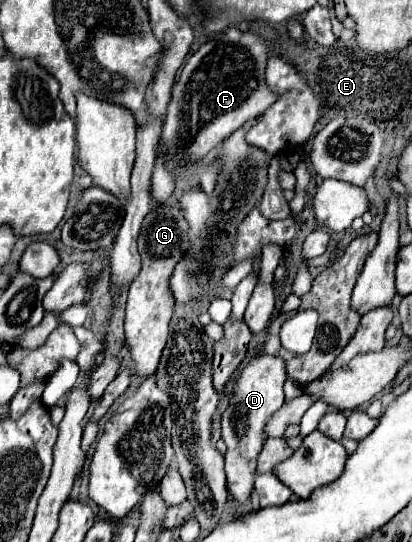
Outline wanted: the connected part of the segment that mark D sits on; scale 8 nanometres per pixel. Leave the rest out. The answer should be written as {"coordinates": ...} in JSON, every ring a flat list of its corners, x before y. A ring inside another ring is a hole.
{"coordinates":[[260,353,252,357,246,367,240,371,240,375,234,381,234,395,228,401,226,411,222,413,222,439,228,445,226,451,226,479,228,479,228,491,232,497,232,503,246,503,254,489,254,477,256,477,256,459,264,443,264,425,276,409,284,405,284,381,286,375,286,361,280,357,272,357,266,353]]}

